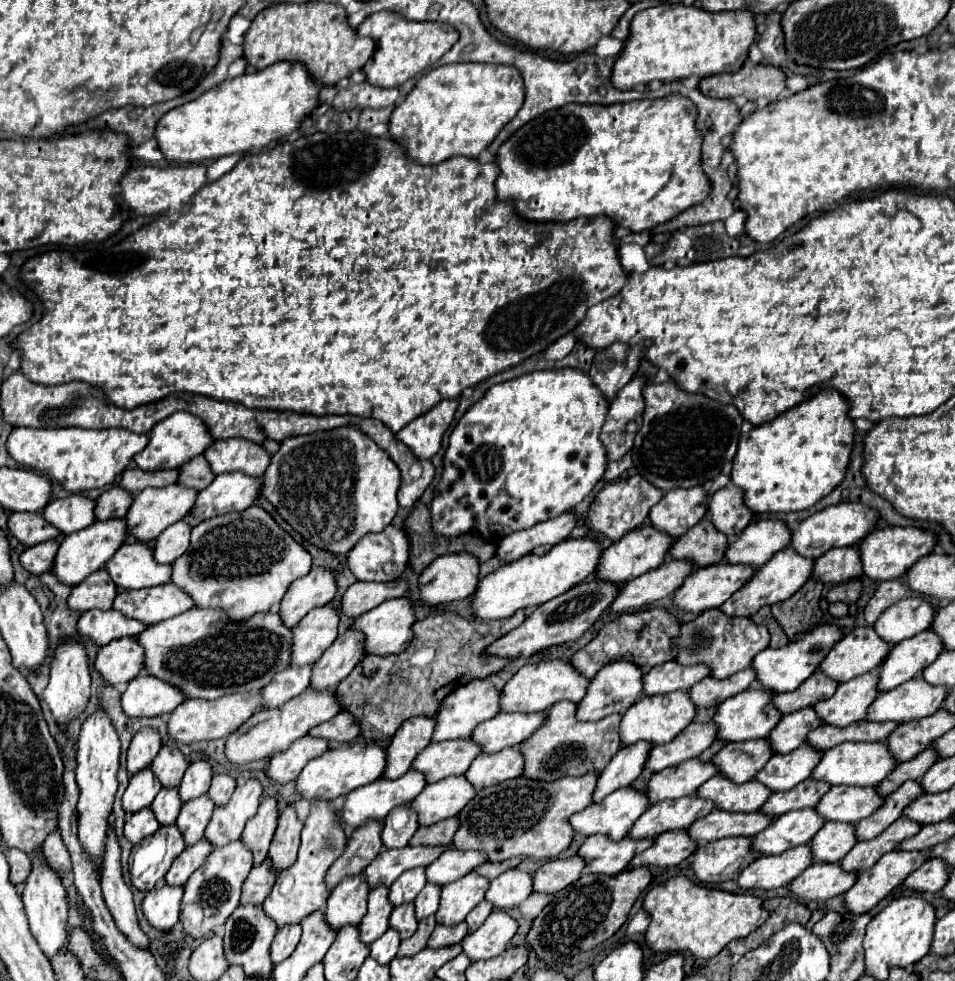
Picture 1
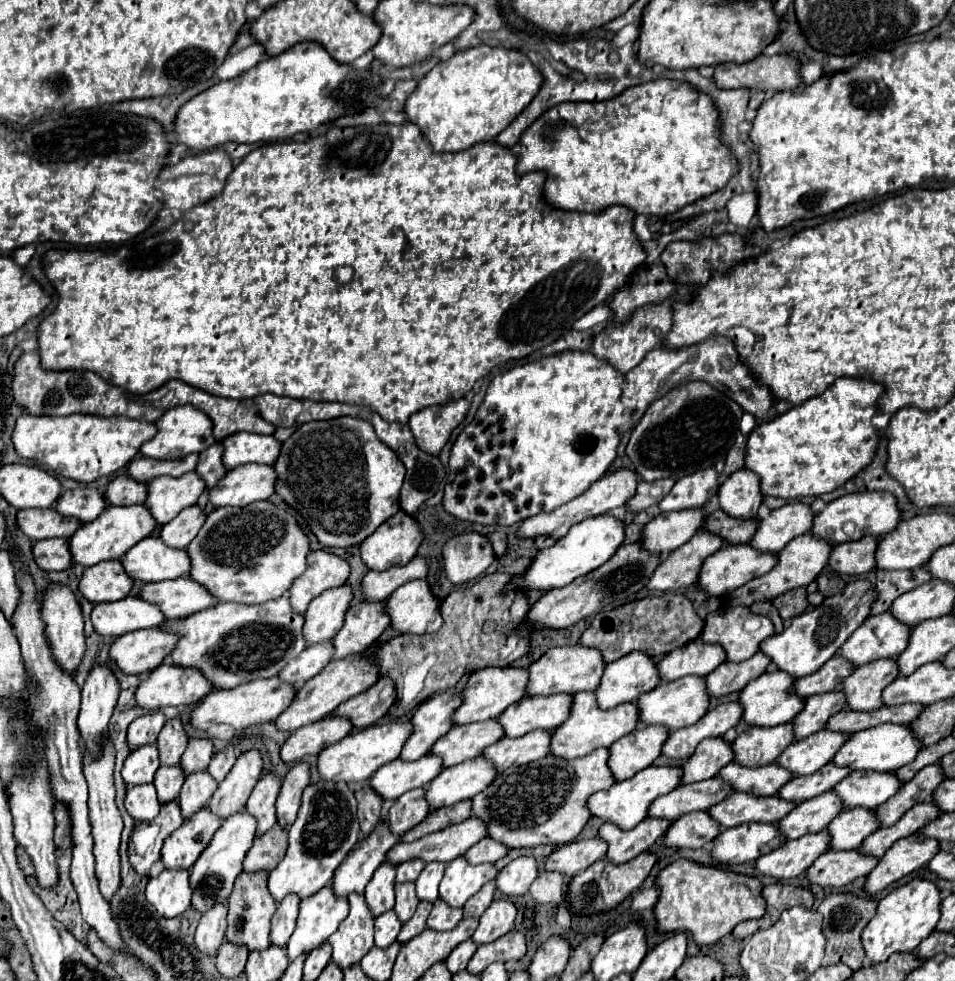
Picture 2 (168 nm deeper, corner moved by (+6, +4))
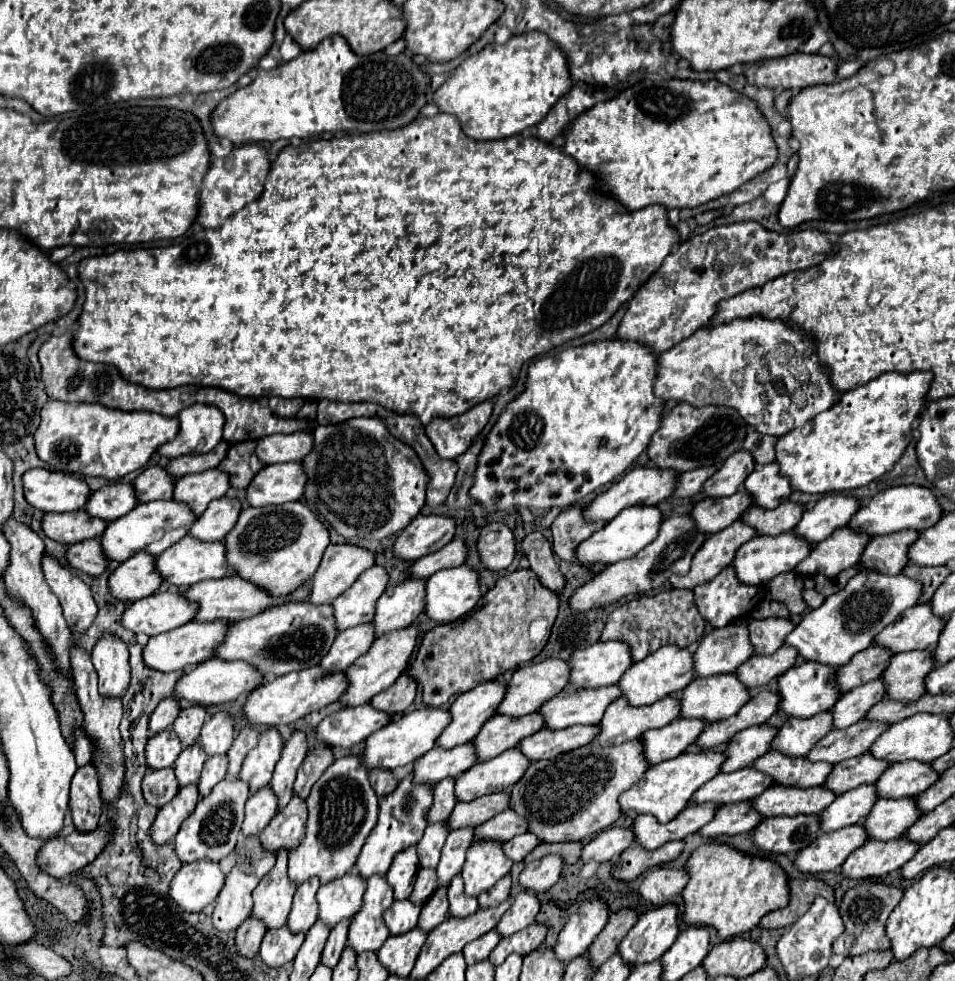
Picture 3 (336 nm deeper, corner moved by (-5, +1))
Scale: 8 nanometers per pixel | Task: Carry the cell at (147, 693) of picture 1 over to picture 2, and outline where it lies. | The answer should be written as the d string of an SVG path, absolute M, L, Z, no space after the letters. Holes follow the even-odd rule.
M162 662L150 670L148 678L136 688L136 704L144 710L166 706L190 706L200 702L212 690L210 682L194 668L180 668Z

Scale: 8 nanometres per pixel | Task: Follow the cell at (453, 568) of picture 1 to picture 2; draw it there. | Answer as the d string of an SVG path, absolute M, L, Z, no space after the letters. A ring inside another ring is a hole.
M464 532L450 538L442 548L444 574L452 584L466 584L484 574L494 562L494 550L486 536Z

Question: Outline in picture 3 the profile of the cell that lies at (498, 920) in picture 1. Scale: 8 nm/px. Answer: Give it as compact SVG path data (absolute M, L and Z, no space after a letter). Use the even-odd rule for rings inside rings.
M521 891L515 897L511 909L503 915L501 923L497 925L499 935L507 937L507 935L513 935L513 933L525 929L527 925L531 925L535 921L535 915L539 913L539 907L541 907L541 903L539 903L537 893Z

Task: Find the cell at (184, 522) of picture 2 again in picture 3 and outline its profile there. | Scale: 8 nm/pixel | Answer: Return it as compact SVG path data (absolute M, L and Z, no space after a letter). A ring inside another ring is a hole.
M221 497L209 503L207 511L193 523L189 535L201 541L221 541L235 527L241 513L241 501Z

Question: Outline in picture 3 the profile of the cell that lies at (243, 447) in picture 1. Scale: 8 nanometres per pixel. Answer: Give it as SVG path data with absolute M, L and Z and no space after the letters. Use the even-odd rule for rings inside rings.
M297 431L291 435L267 435L257 441L257 457L271 463L301 461L313 449L313 433Z

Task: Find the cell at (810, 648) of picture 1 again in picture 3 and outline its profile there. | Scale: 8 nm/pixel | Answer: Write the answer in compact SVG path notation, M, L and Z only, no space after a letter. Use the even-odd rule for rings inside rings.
M861 571L853 579L849 579L849 583L841 591L827 597L821 607L811 609L801 619L801 623L787 635L785 643L795 647L805 661L819 661L819 663L827 663L827 665L833 665L833 667L843 667L843 665L847 665L851 661L851 657L855 653L865 651L867 647L871 647L873 639L889 623L897 621L903 615L905 609L917 605L917 595L921 595L921 583L917 583L917 579L909 579L907 575L901 575L901 573L895 575L895 577L879 573L879 577L877 577L877 575L871 575L867 571Z

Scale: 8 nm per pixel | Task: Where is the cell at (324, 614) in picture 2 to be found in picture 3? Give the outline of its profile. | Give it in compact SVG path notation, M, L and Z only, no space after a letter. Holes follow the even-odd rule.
M373 565L357 579L357 583L353 583L353 587L349 587L349 591L341 593L333 601L337 629L343 631L347 627L369 623L375 611L373 603L377 603L381 591L385 591L387 581L387 571L381 565Z

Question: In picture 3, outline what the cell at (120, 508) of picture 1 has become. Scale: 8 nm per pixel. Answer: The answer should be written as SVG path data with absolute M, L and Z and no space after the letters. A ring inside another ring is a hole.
M153 465L153 467L147 467L147 469L135 479L133 485L135 485L135 493L137 493L139 503L157 501L157 499L169 501L169 499L173 499L175 479L173 479L173 475L169 475L169 473L165 471L165 467Z

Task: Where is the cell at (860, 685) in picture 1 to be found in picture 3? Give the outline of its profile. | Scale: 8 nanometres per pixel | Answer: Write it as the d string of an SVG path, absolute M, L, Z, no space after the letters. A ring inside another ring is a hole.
M931 649L897 653L881 675L887 685L887 697L897 701L921 699L925 695L925 675L929 675L933 667Z

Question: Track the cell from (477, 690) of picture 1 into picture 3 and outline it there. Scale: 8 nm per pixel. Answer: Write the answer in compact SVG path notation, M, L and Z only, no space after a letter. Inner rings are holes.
M545 659L541 663L531 663L527 667L521 667L513 673L507 685L507 695L499 705L499 715L521 717L527 713L535 713L541 709L543 703L547 703L553 695L563 691L567 685L569 685L569 663L563 659Z

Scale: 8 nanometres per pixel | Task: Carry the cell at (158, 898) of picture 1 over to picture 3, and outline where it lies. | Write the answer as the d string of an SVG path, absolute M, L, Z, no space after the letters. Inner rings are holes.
M197 861L185 863L175 875L169 895L185 911L203 911L213 903L225 883L225 875L219 863Z

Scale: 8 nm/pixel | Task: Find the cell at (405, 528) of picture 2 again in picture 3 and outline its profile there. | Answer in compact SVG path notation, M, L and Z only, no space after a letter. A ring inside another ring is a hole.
M417 515L397 537L393 551L405 561L415 561L445 547L455 537L455 519L445 515Z

